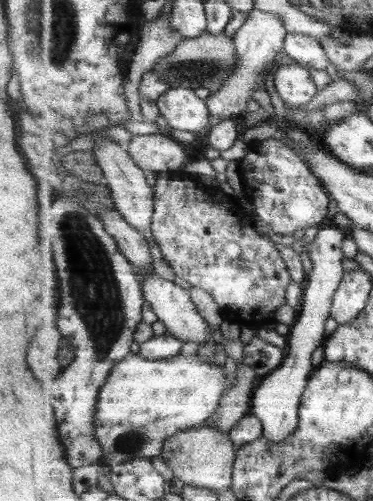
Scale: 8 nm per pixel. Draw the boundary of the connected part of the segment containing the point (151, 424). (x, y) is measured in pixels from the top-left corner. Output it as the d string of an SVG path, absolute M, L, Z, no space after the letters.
M181 352L176 356L158 360L145 359L139 353L130 353L128 357L113 368L107 383L101 387L101 396L99 397L97 406L95 427L98 440L102 443L103 449L105 450L102 461L113 466L136 458L154 458L154 456L160 456L165 448L166 440L170 437L184 432L185 430L207 426L207 421L209 421L214 416L214 413L220 408L222 397L225 395L225 392L229 390L229 386L226 382L228 382L228 380L226 380L226 370L224 370L223 364L219 361L213 363L206 361L206 359L203 359L203 356L200 356L197 353L195 355L186 356Z

